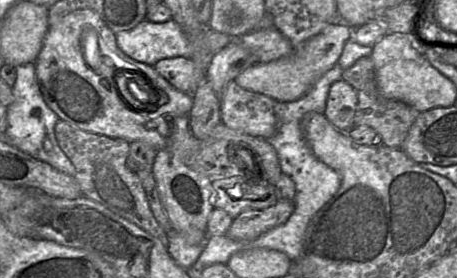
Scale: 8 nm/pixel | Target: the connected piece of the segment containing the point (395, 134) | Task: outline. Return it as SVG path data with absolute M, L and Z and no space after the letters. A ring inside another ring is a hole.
M371 56L359 58L351 67L343 70L341 78L349 83L357 93L358 102L354 116L354 127L368 126L377 132L382 145L401 148L420 112L403 102L386 99L379 93Z

